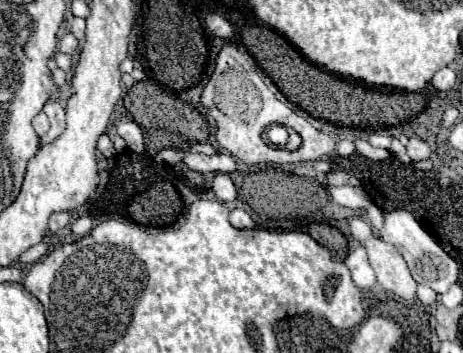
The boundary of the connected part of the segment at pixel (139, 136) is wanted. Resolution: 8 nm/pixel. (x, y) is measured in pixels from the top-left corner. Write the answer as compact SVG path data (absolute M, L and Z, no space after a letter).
M122 121L124 127L116 129L116 133L126 141L126 145L136 151L136 153L144 153L144 133L142 129L134 123L134 121Z

